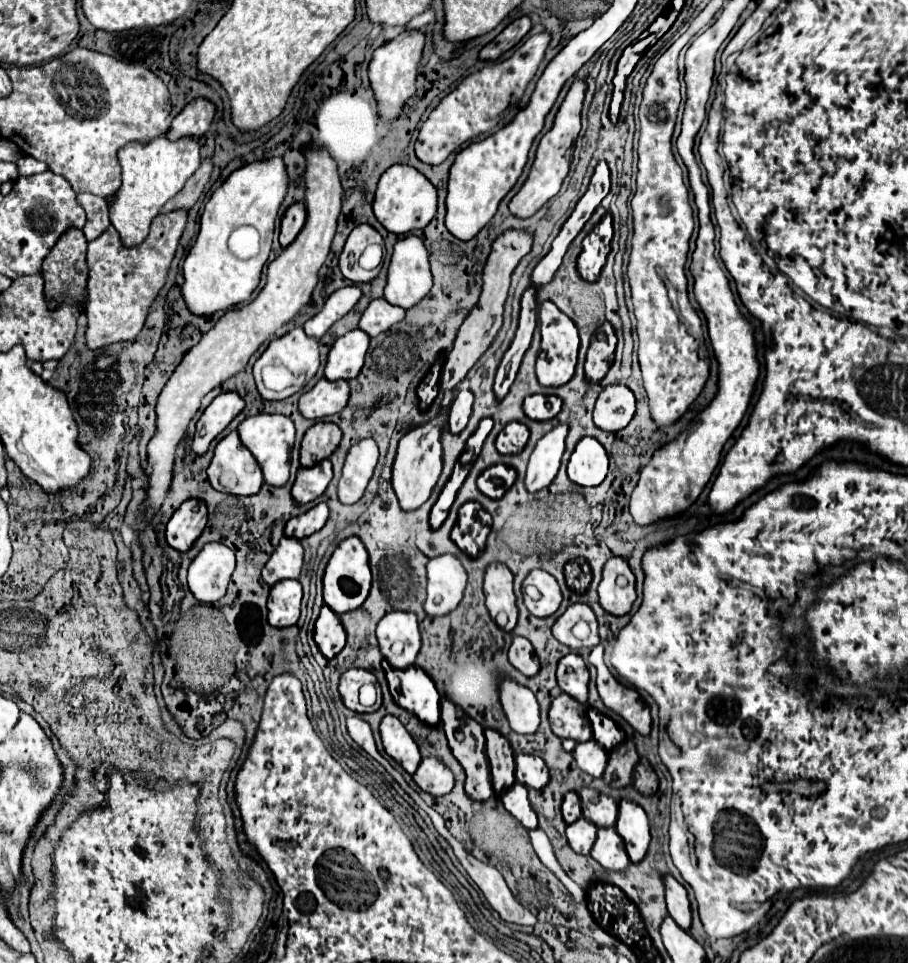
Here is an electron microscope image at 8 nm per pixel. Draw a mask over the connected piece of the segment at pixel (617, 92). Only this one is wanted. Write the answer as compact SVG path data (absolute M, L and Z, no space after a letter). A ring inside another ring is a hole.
M627 47L618 61L616 73L612 80L613 92L609 108L609 119L612 123L618 123L627 77L633 71L641 56L642 54L632 53L631 48Z

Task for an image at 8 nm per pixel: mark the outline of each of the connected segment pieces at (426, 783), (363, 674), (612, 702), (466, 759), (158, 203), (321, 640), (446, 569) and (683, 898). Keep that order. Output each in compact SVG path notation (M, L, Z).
M432 757L422 759L418 771L412 777L414 777L416 785L422 791L426 791L426 793L430 793L434 797L446 795L454 787L454 775L452 775L452 771L442 761L432 759Z
M348 669L348 671L340 677L340 695L342 695L344 705L346 705L350 711L368 713L368 711L380 709L382 697L378 697L376 705L372 705L372 707L364 707L364 705L358 701L358 691L360 691L360 687L366 685L366 683L372 683L372 685L378 687L376 677L374 677L370 671L366 671L366 669Z
M596 645L590 653L590 663L596 665L596 669L598 669L596 685L598 685L600 699L604 701L604 705L608 709L612 709L620 717L624 717L640 735L648 735L650 725L652 725L650 709L640 699L636 689L630 689L630 687L624 687L622 683L616 683L614 675L610 673L610 669L602 661L602 653L604 653L602 645Z
M442 699L442 727L446 731L450 749L454 753L454 757L460 761L460 765L466 771L466 795L474 801L488 801L494 795L492 789L492 779L490 779L490 767L488 767L488 759L486 759L486 739L484 739L484 729L470 719L468 715L464 715L452 701Z
M168 131L150 139L150 143L128 143L122 147L122 187L118 189L116 201L110 207L110 221L114 223L120 239L126 247L142 243L146 239L152 219L160 213L160 207L170 201L186 183L186 179L200 165L200 145L196 137L182 137L176 141L168 139Z
M328 605L322 607L322 611L316 619L314 641L326 659L332 659L334 655L338 655L344 649L344 643L346 643L344 627L340 623L340 617Z
M450 553L438 555L428 563L428 597L424 609L430 617L448 615L458 607L466 589L466 571Z
M666 875L664 883L666 883L666 903L668 903L670 917L684 931L690 931L690 927L692 927L692 911L690 911L690 901L688 901L686 889L672 875Z

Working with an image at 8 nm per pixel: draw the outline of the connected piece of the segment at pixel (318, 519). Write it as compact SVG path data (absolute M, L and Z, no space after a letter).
M318 503L316 507L312 507L312 509L306 511L304 515L298 515L298 517L290 519L288 525L286 525L286 529L284 529L284 533L286 533L288 537L304 539L304 537L320 531L320 529L326 525L328 513L330 513L328 505L326 505L326 503Z

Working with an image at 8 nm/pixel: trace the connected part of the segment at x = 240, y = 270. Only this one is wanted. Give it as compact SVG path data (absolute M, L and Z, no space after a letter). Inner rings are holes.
M282 157L254 161L232 171L228 179L212 193L200 217L200 233L184 261L182 295L192 313L212 315L246 301L260 283L262 267L268 261L274 237L274 221L288 193L288 169ZM240 225L254 225L260 235L260 253L252 259L238 259L228 249L228 235Z

